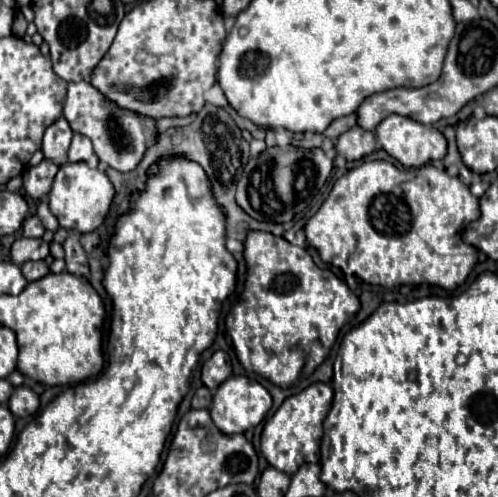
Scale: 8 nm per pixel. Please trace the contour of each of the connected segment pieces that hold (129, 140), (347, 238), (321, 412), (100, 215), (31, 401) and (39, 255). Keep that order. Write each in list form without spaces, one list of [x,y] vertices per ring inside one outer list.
[[[84,80],[76,84],[74,82],[68,84],[68,94],[64,102],[64,118],[68,120],[74,132],[80,132],[92,140],[94,152],[104,164],[120,172],[134,170],[144,150],[154,144],[154,138],[158,134],[152,118],[144,118],[140,114],[134,114],[132,110],[120,110],[118,106],[114,106],[114,102],[110,102],[106,96],[94,90],[90,82],[84,82]]]
[[[370,160],[370,162],[362,162],[358,168],[352,168],[348,170],[344,176],[340,176],[336,180],[336,184],[332,186],[328,198],[324,200],[324,204],[320,206],[320,210],[306,222],[304,226],[304,232],[306,232],[306,240],[310,246],[314,246],[320,254],[320,258],[326,262],[326,264],[334,264],[342,270],[345,276],[346,283],[349,288],[358,293],[364,290],[369,290],[369,285],[394,287],[400,286],[400,284],[436,284],[436,286],[442,286],[446,290],[454,290],[456,286],[460,286],[466,276],[470,274],[470,270],[474,268],[476,264],[476,248],[474,246],[462,242],[460,238],[460,230],[462,226],[467,226],[469,223],[477,219],[470,218],[472,214],[480,214],[478,210],[478,198],[472,196],[469,186],[466,186],[464,182],[460,182],[458,178],[452,178],[448,176],[444,170],[438,170],[434,168],[432,164],[426,164],[426,166],[420,166],[420,168],[412,168],[412,170],[402,170],[402,168],[396,168],[392,162],[386,162],[386,160]]]
[[[316,382],[306,390],[302,390],[300,394],[286,398],[282,406],[276,410],[276,414],[264,424],[260,436],[260,452],[270,462],[270,466],[286,474],[294,474],[300,464],[318,462],[322,424],[330,406],[332,406],[332,388],[322,382]]]
[[[86,162],[62,164],[54,178],[52,190],[48,194],[50,210],[58,218],[60,226],[66,230],[70,228],[78,230],[80,234],[94,232],[104,222],[108,208],[112,204],[112,198],[114,198],[114,186],[108,180],[108,176],[98,168],[90,168]]]
[[[16,386],[12,396],[10,396],[10,402],[8,402],[8,408],[12,410],[14,416],[32,416],[40,406],[40,400],[38,400],[38,394],[34,390],[30,390],[28,386]]]
[[[18,238],[10,250],[12,262],[16,264],[24,264],[28,260],[42,260],[48,254],[50,254],[48,244],[40,238]]]

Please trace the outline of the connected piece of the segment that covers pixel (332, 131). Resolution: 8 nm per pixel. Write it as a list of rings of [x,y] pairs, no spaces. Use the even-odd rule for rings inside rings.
[[[348,114],[348,116],[336,118],[336,120],[334,120],[326,130],[324,130],[324,136],[336,140],[340,134],[344,134],[346,130],[350,130],[354,124],[356,124],[356,114]]]

